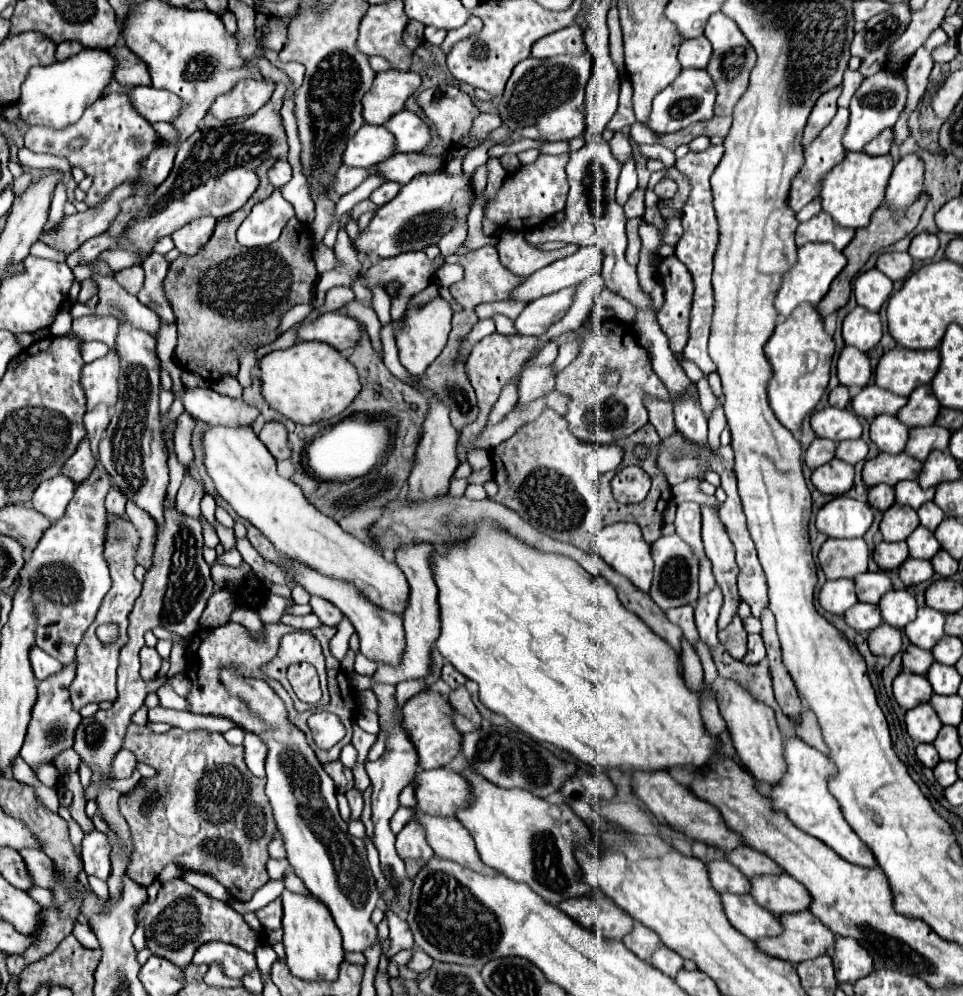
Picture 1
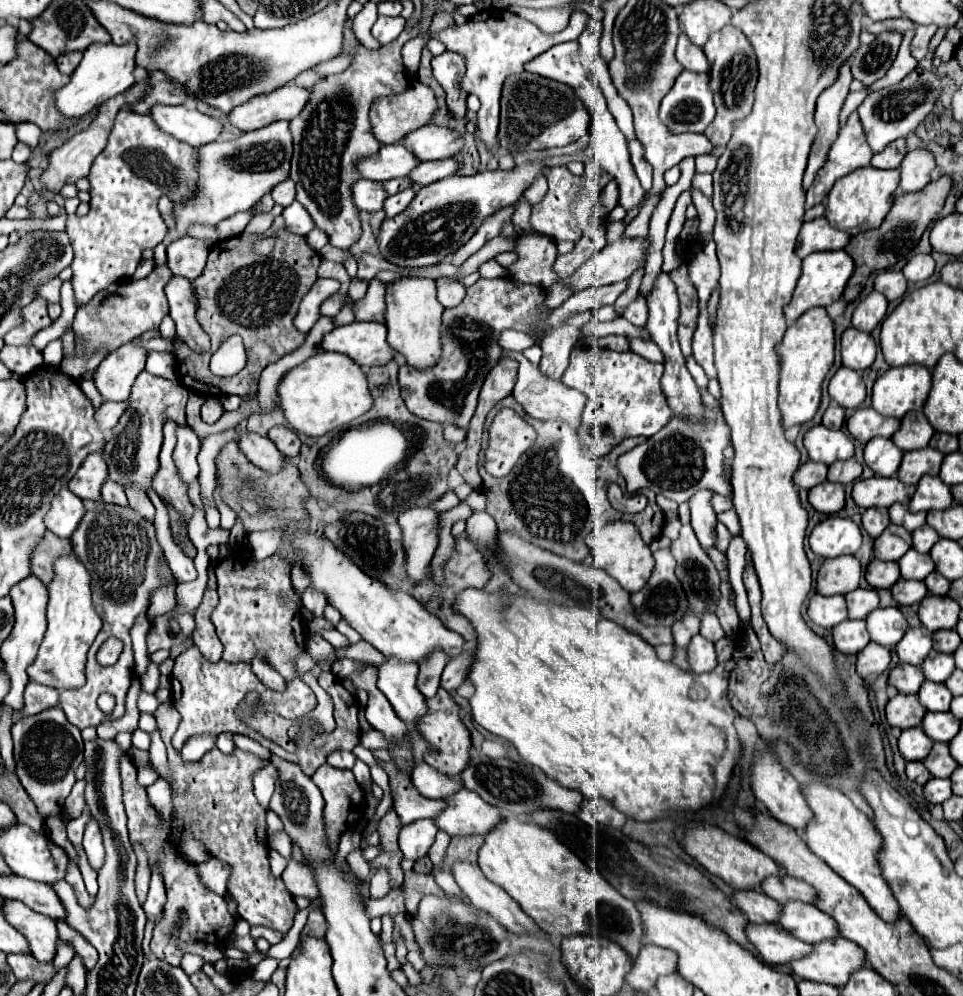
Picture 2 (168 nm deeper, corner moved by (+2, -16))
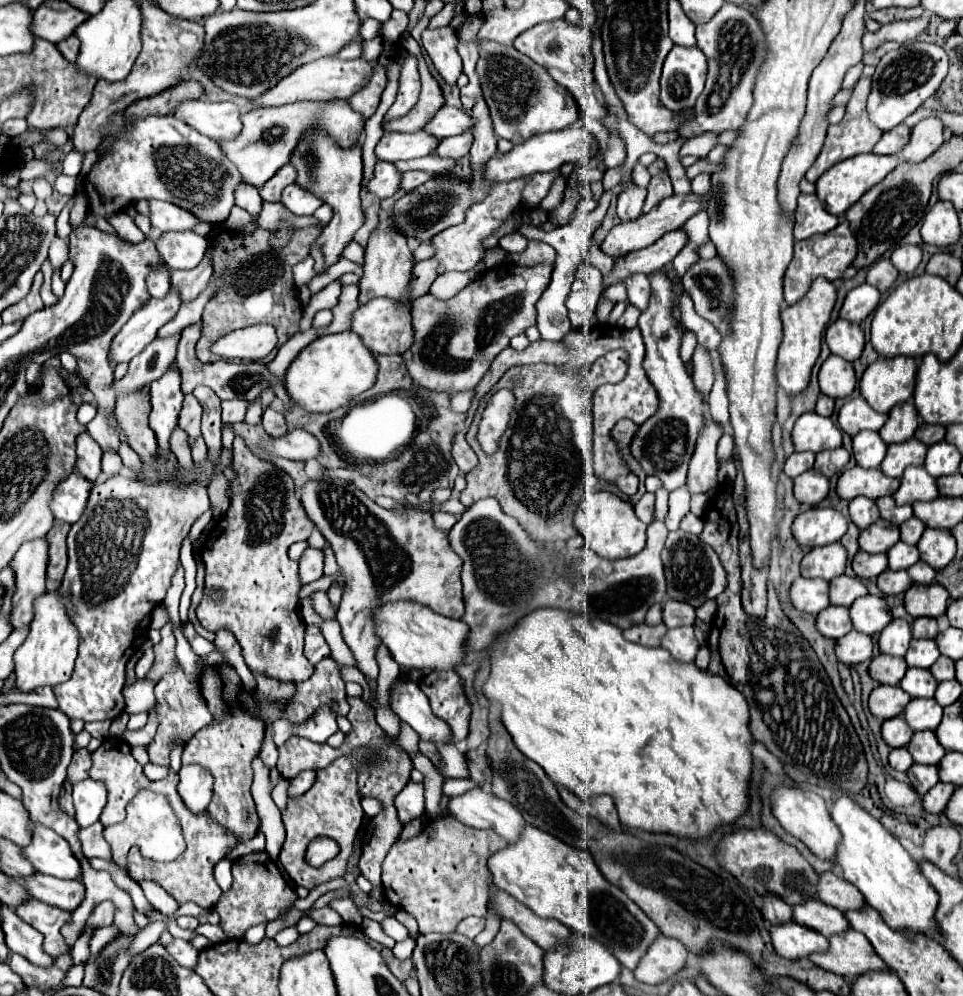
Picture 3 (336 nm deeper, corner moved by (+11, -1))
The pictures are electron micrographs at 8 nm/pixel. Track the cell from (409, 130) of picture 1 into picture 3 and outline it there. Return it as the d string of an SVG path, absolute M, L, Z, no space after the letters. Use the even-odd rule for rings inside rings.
M445 105L425 125L425 131L435 135L435 137L439 137L439 139L445 139L445 137L465 133L471 127L473 127L473 115L471 113L467 113L463 109L457 109L457 107L447 107Z

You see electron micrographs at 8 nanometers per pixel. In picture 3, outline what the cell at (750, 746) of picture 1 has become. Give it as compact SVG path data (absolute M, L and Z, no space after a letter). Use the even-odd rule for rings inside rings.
M779 787L773 793L771 803L773 803L775 817L779 819L779 823L787 833L801 839L819 859L833 861L833 851L837 851L837 841L841 841L841 831L837 829L837 825L833 825L833 819L829 817L829 809L819 795L805 791L801 787Z

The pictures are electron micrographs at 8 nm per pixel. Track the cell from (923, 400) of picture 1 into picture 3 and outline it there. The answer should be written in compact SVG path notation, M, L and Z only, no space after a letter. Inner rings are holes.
M911 401L899 403L889 411L889 419L881 427L879 435L887 445L903 443L903 441L913 437L917 425L919 425L919 417L917 417L915 405Z

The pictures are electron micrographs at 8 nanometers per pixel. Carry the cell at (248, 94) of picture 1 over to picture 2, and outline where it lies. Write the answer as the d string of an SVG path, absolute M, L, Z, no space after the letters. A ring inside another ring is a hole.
M286 84L266 96L254 96L246 104L240 104L232 112L228 112L228 122L242 130L258 130L276 120L292 120L300 114L308 100L308 90L298 88L296 84Z

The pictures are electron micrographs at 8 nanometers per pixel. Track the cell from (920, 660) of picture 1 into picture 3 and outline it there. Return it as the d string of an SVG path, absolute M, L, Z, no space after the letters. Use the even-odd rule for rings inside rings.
M875 655L869 665L871 679L883 685L899 685L905 671L907 671L905 659L893 655Z

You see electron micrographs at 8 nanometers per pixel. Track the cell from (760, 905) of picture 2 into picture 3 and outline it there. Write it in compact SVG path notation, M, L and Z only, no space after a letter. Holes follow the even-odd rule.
M765 895L761 913L771 925L781 925L781 923L787 923L787 921L793 921L793 907L787 905L785 901L777 899L775 895L773 897Z

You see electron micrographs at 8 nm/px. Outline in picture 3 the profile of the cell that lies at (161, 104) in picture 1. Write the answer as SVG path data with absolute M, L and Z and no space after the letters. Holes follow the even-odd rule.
M207 99L185 101L173 115L215 141L233 139L241 133L241 117L235 103L213 103Z

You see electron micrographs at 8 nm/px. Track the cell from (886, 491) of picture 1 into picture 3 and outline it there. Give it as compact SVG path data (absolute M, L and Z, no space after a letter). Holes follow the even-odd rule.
M855 497L849 503L849 515L851 515L851 521L863 531L879 519L879 509L877 509L875 501L871 501L867 497Z

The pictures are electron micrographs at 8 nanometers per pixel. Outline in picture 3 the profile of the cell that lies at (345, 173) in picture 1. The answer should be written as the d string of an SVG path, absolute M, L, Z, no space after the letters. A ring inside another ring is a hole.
M377 161L375 177L369 181L367 189L381 199L393 197L401 189L401 177L403 177L403 173L393 163Z

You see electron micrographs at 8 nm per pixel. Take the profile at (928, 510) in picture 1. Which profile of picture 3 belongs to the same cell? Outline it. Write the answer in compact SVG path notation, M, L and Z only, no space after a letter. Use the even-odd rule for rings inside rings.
M911 517L909 521L905 521L901 527L901 541L903 543L909 543L909 545L917 545L917 541L921 539L923 531L925 531L925 525L917 519L917 517Z

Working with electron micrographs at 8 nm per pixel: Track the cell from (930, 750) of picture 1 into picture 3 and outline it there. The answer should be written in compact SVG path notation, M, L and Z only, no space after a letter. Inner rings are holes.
M899 747L899 749L891 749L889 765L893 769L897 769L897 771L907 771L913 765L913 759L911 759L911 755L909 755L909 751L905 747Z

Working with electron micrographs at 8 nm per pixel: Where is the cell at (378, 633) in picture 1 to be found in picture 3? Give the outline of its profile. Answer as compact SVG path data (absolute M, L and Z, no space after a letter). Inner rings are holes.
M399 677L395 681L395 687L397 691L391 695L389 705L399 715L399 719L409 723L423 741L451 743L449 725L445 725L445 721L433 715L427 695L419 689L419 685L407 681L407 677Z

